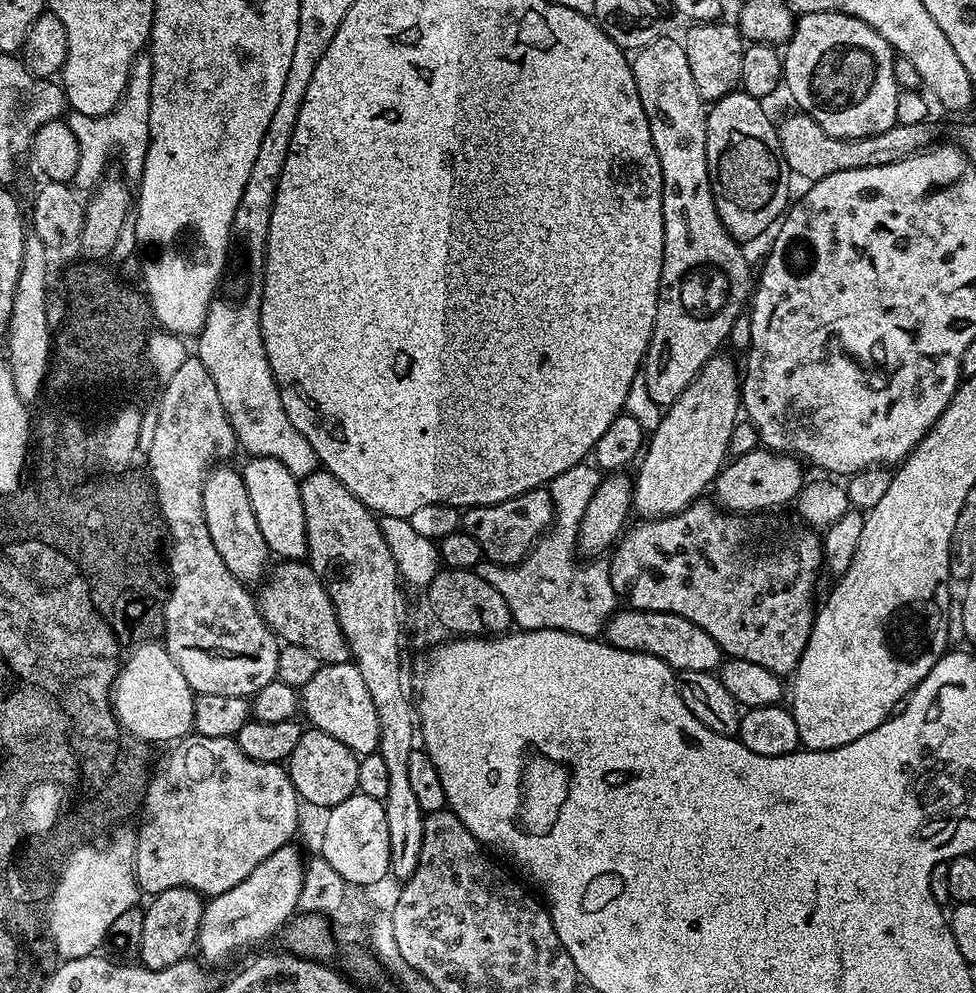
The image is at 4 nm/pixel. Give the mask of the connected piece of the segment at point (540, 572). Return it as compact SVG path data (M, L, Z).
M585 462L571 467L566 473L560 474L553 480L552 493L554 497L553 509L556 517L553 525L543 536L536 541L531 551L520 561L519 564L502 565L490 560L481 560L476 564L473 572L494 586L500 592L509 608L511 621L523 631L530 629L564 629L580 636L597 637L607 623L609 617L617 609L618 597L610 582L608 560L596 558L584 568L577 568L576 540L577 531L580 529L581 516L585 513L602 479L602 474L595 465Z

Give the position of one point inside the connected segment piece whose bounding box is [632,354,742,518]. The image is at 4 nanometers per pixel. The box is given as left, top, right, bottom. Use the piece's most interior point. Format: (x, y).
(682, 457)

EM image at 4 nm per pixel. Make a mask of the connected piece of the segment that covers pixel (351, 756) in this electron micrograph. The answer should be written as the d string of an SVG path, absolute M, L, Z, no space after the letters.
M317 728L305 729L286 762L286 771L303 801L333 808L357 791L359 757L345 743Z

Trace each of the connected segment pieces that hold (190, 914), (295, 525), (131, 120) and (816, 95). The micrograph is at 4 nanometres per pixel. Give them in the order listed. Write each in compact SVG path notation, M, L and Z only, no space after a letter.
M171 888L155 893L144 908L139 963L148 969L165 969L189 959L196 948L196 939L202 926L205 897L192 888Z
M254 456L245 459L242 475L246 482L246 494L250 494L250 506L254 506L254 518L258 518L258 530L268 544L269 553L281 561L303 561L308 554L306 542L306 514L302 514L300 480L278 458Z
M143 52L135 56L131 64L130 74L127 76L126 89L123 97L115 106L114 112L102 116L78 114L69 111L66 121L72 134L78 142L78 167L73 178L73 185L80 188L97 186L103 179L110 156L123 152L126 156L124 166L125 179L138 182L142 170L145 168L145 154L149 148L149 120L150 120L150 86L153 82L153 60L151 53Z
M806 12L795 21L792 36L782 52L783 87L793 96L799 111L806 113L834 138L866 138L890 130L896 123L896 62L894 50L866 22L841 12Z

